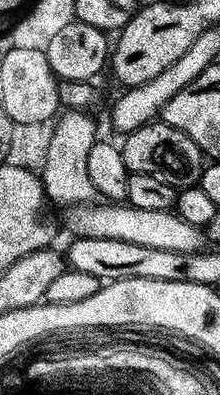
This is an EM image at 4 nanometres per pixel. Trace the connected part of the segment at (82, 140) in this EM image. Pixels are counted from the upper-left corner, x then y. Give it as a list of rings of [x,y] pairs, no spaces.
[[[86,109],[60,113],[51,127],[49,152],[45,154],[45,164],[41,171],[43,191],[52,203],[69,202],[76,204],[91,202],[96,197],[93,180],[89,180],[89,148],[97,141],[95,122]]]

